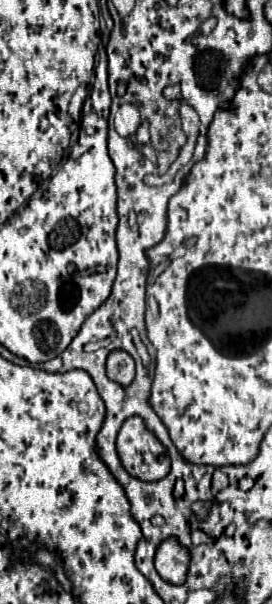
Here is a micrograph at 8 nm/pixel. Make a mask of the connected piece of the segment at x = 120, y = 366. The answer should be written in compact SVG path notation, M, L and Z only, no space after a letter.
M113 350L107 356L106 374L109 379L127 386L135 378L135 360L125 350Z

